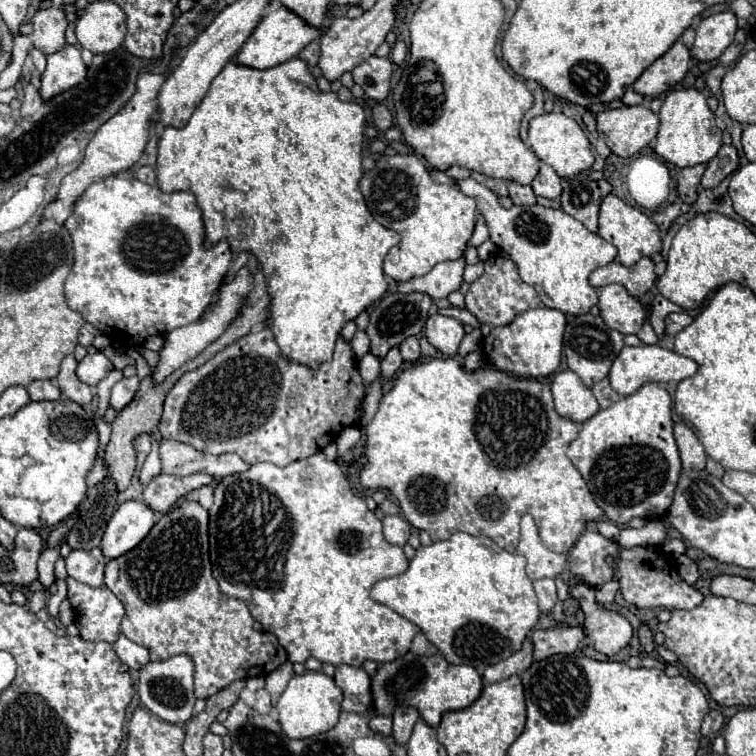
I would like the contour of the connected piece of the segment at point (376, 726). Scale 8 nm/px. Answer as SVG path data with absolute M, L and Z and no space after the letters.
M373 715L369 719L369 727L375 731L375 733L381 733L381 735L391 735L393 731L393 721L389 715Z

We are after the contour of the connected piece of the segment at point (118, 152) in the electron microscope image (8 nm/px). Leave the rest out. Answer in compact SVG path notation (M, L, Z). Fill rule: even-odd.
M141 71L139 81L137 81L137 93L133 95L133 99L115 117L111 117L105 125L99 127L99 131L95 133L95 137L87 145L83 163L73 173L65 175L65 179L61 181L59 197L45 207L45 213L43 213L45 219L51 217L57 223L65 223L65 219L71 215L71 209L73 209L75 199L95 179L103 179L103 177L109 177L109 175L127 171L131 165L135 165L139 161L139 157L141 157L141 153L143 153L143 149L147 145L147 139L149 139L149 119L157 111L157 93L159 93L165 77L167 75L153 75L153 73Z

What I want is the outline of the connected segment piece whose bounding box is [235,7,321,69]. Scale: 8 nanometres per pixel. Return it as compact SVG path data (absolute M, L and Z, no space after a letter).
M285 7L273 9L269 11L261 23L253 29L253 35L243 43L241 51L235 55L235 61L243 67L251 67L251 69L271 69L279 63L285 63L293 57L297 57L303 47L307 47L311 41L315 41L319 37L319 29L309 27L303 19L299 19L295 13L287 11Z

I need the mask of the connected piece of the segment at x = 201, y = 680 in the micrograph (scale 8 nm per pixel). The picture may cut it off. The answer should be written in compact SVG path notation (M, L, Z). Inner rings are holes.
M183 499L153 525L149 535L143 539L143 545L139 543L127 555L107 561L105 567L105 585L123 605L127 605L121 633L135 643L145 645L151 651L151 661L169 659L173 655L189 655L195 663L197 699L207 699L237 679L265 677L287 661L287 653L277 637L269 635L267 631L253 629L253 617L247 605L243 601L225 597L219 591L219 583L211 575L207 523L209 513L197 501Z

